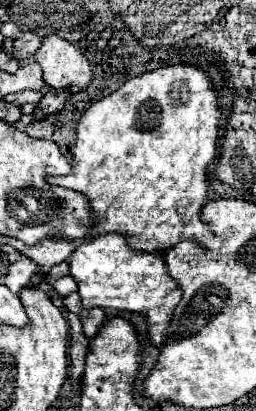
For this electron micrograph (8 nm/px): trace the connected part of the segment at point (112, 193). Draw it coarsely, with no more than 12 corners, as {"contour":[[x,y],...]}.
{"contour":[[145,71],[87,109],[73,171],[93,235],[219,249],[201,219],[219,93]]}

